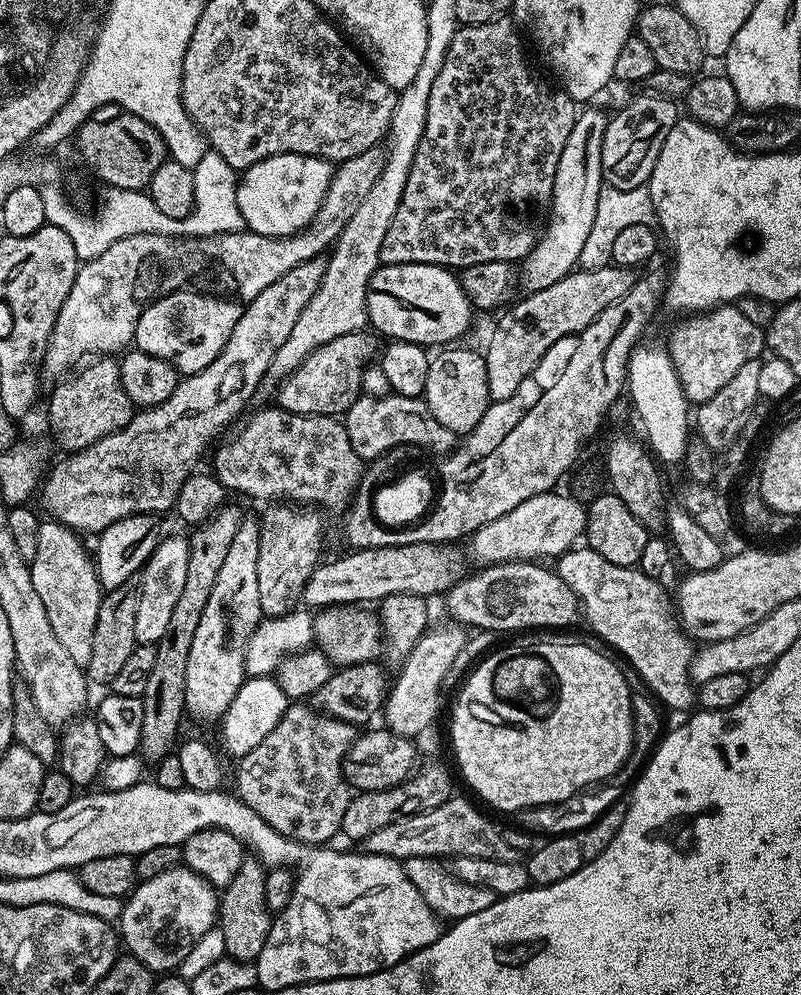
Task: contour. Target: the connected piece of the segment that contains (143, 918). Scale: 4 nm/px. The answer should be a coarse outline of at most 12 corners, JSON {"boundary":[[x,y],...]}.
{"boundary":[[177,866],[137,883],[118,936],[153,974],[218,920],[218,892]]}

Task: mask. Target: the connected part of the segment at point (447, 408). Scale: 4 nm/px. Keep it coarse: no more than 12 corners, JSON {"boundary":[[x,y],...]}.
{"boundary":[[448,346],[431,357],[422,399],[467,434],[490,403],[485,357]]}

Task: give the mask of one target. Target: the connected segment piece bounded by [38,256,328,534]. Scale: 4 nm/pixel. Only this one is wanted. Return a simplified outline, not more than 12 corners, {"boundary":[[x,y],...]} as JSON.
{"boundary":[[328,261],[243,305],[222,354],[38,489],[77,534],[176,507]]}

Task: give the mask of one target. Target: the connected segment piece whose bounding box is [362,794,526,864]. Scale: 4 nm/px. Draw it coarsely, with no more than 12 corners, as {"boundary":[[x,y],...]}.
{"boundary":[[459,794],[374,830],[363,851],[401,862],[465,856],[524,864]]}

